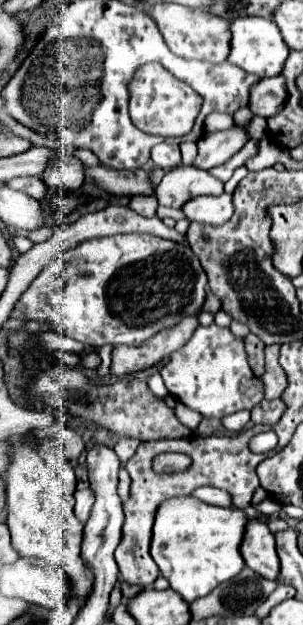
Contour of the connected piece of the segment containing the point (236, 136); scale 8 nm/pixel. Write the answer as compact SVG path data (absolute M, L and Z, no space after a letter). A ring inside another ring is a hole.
M230 127L228 131L218 133L204 133L198 141L198 157L194 165L200 169L212 169L216 165L222 165L230 157L234 157L246 141L248 133L240 127Z

